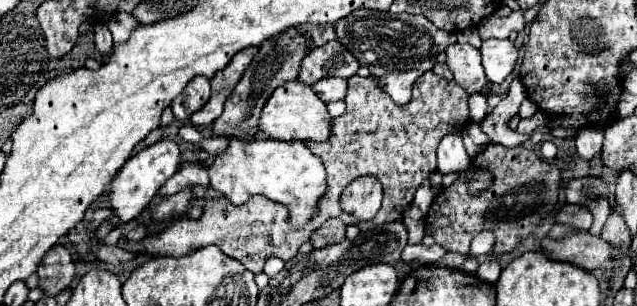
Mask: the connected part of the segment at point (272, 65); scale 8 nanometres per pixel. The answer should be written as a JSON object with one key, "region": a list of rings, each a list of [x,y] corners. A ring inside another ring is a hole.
{"region":[[[290,27],[288,31],[282,31],[276,41],[266,39],[252,63],[248,65],[248,71],[242,75],[240,83],[234,87],[232,95],[226,99],[224,113],[220,119],[214,121],[214,135],[228,135],[228,137],[240,137],[240,139],[252,139],[258,131],[258,117],[260,109],[264,107],[268,95],[276,87],[280,87],[284,81],[294,81],[300,71],[300,63],[308,53],[308,43],[304,43],[304,35],[296,35],[296,27]]]}

